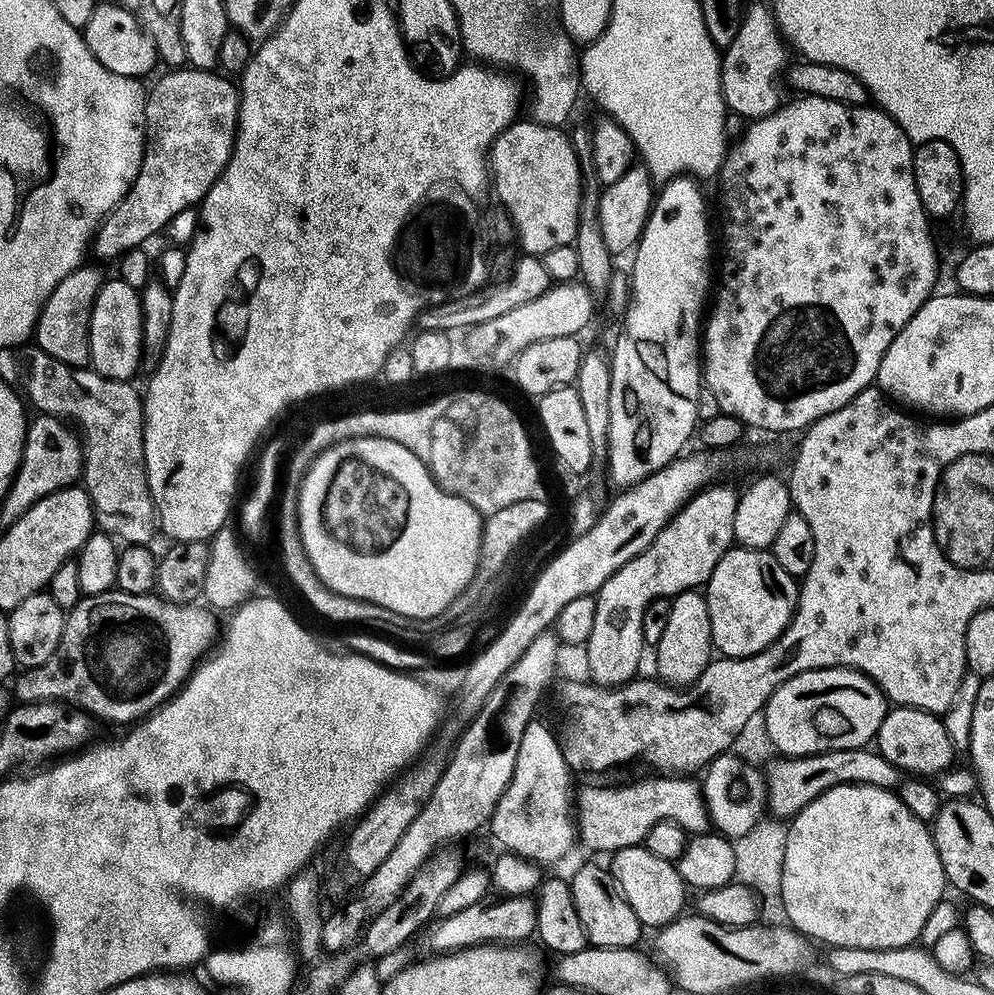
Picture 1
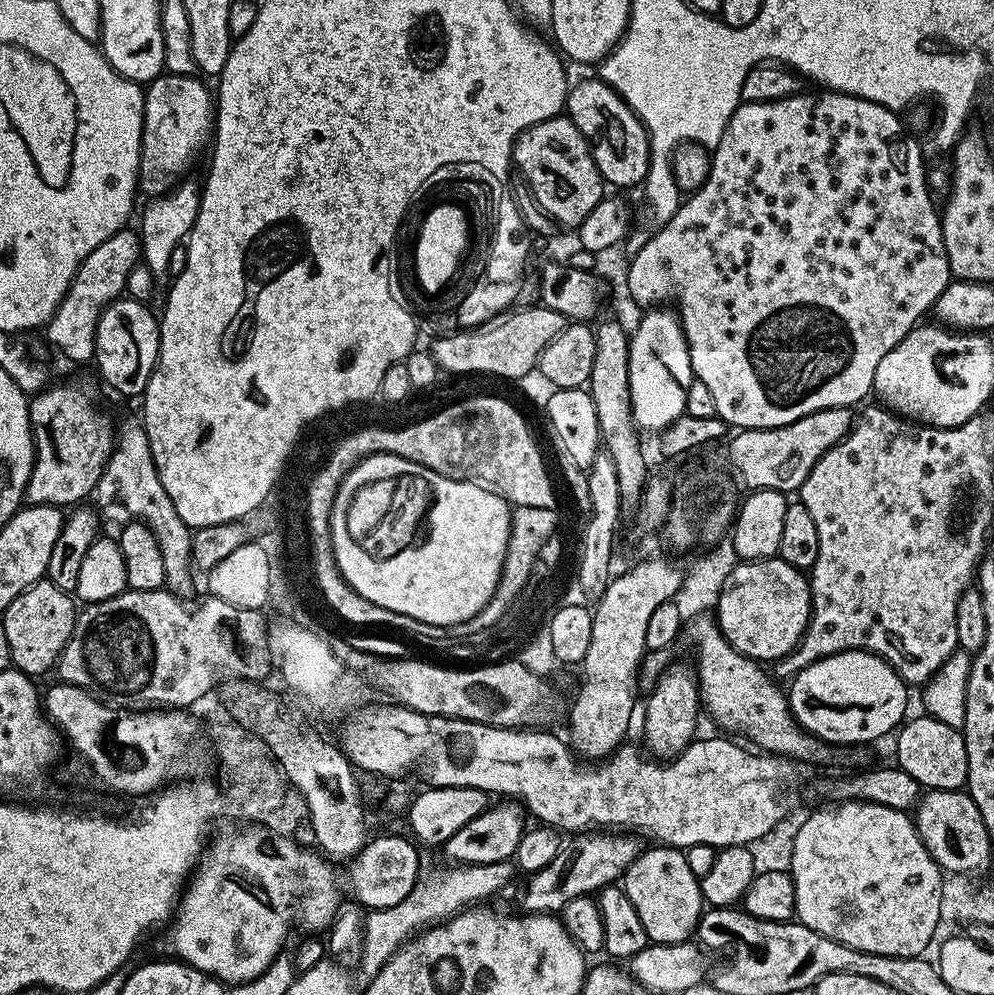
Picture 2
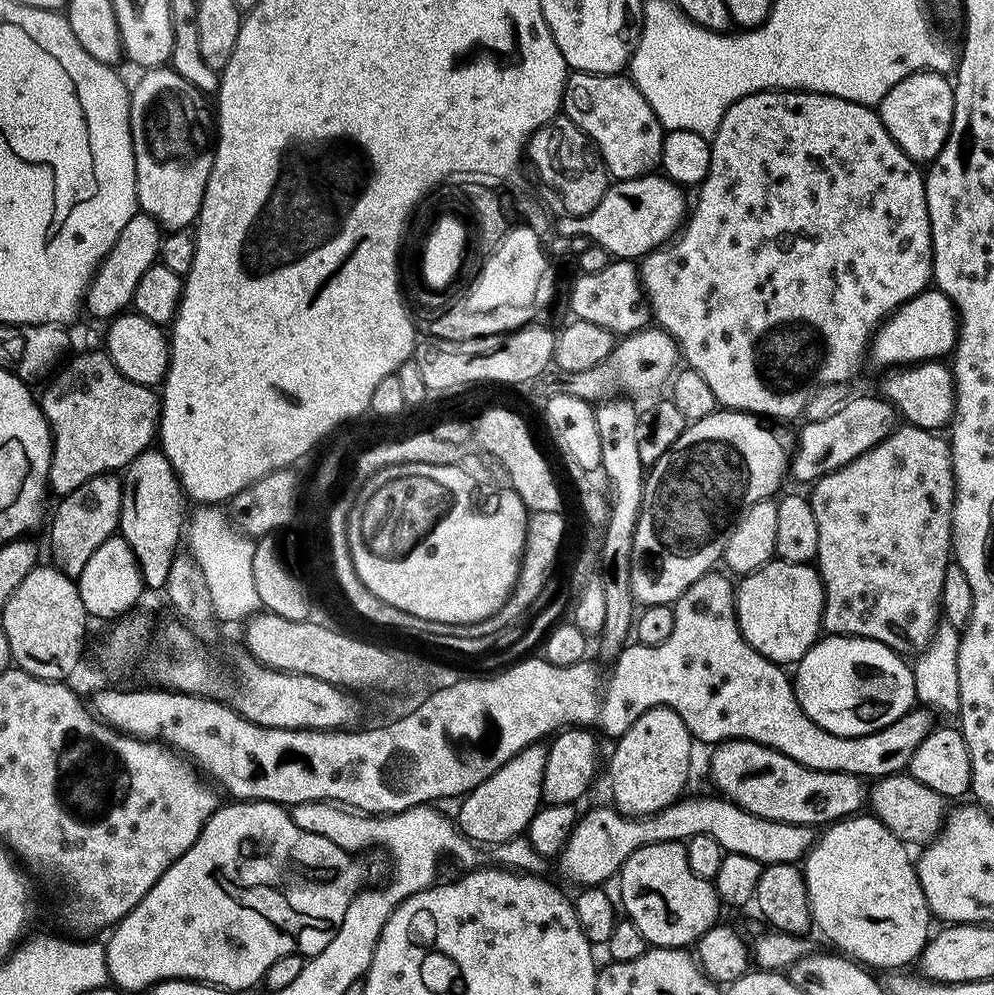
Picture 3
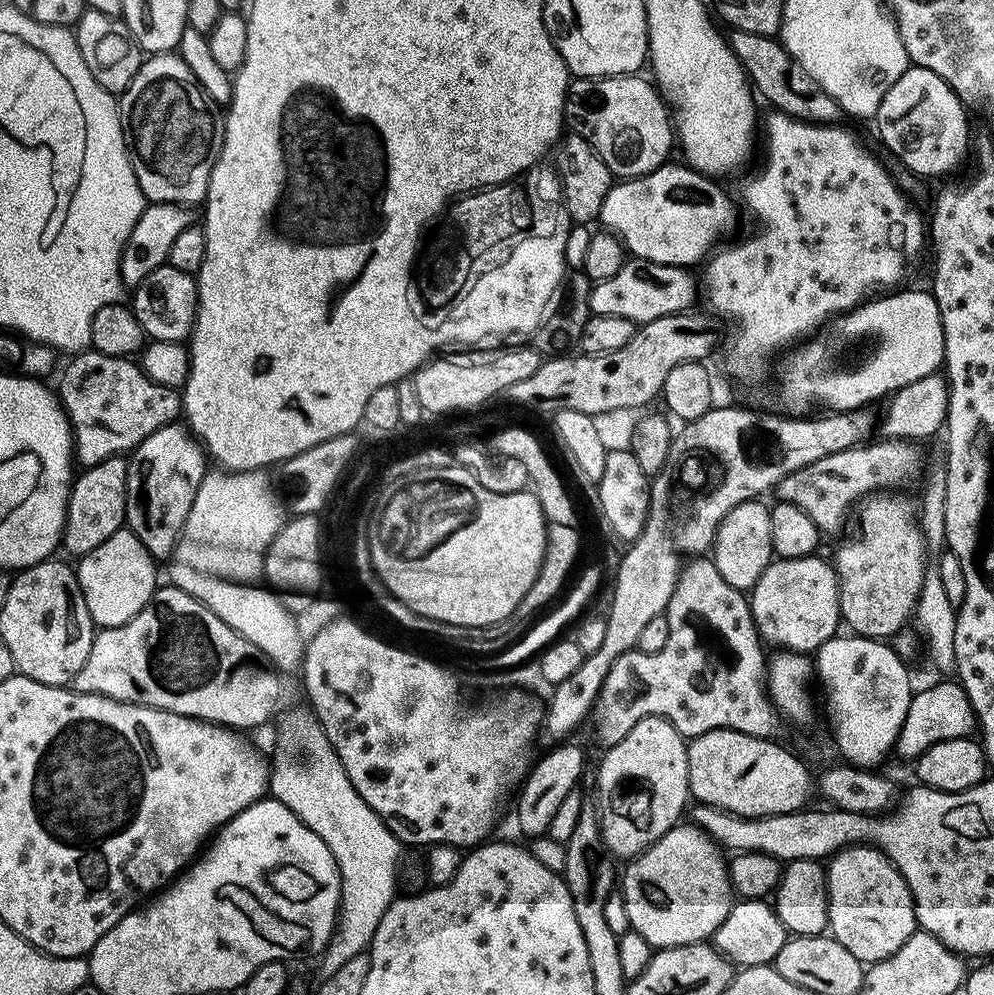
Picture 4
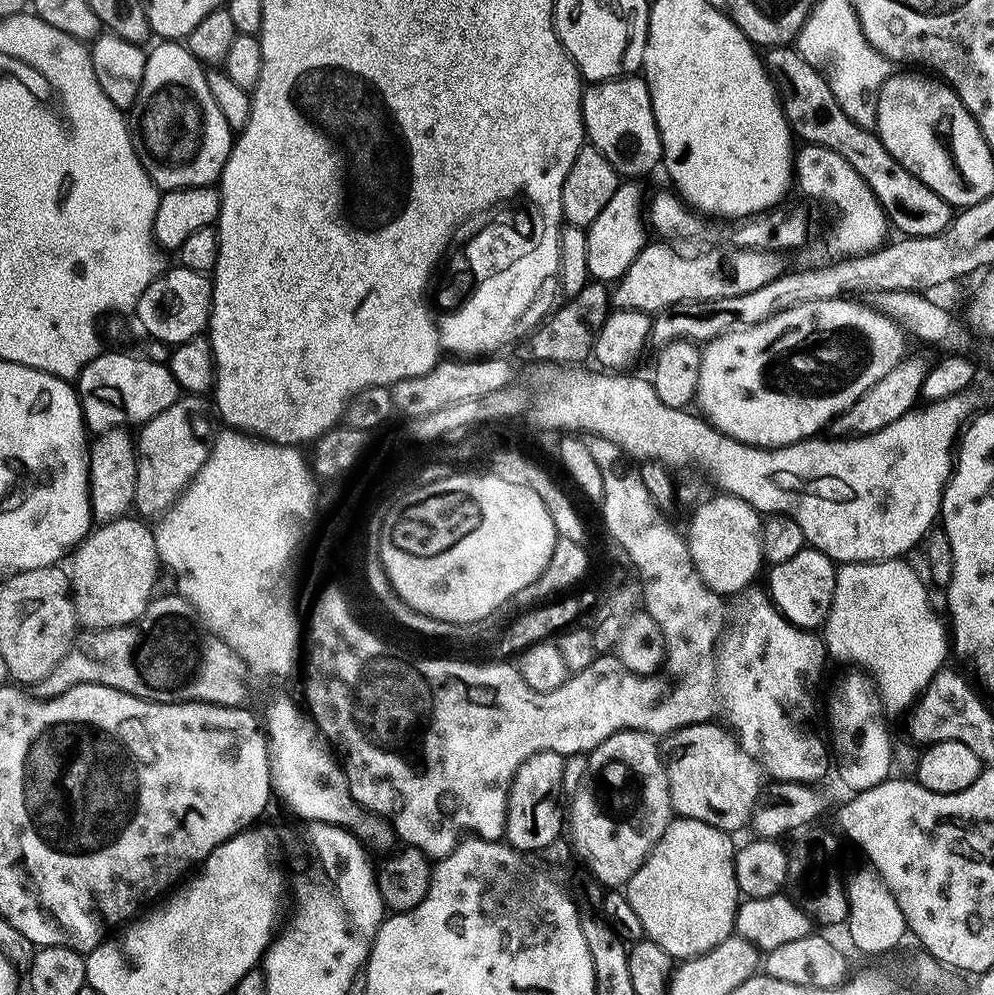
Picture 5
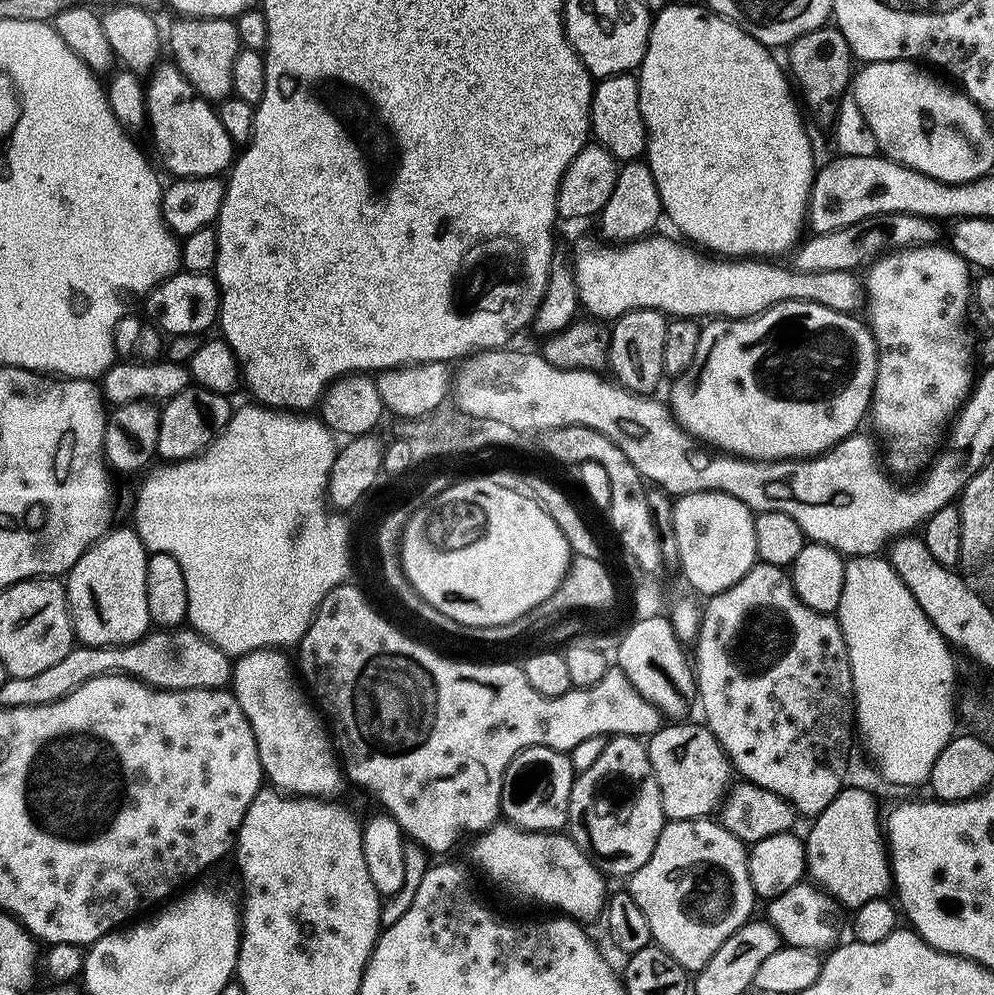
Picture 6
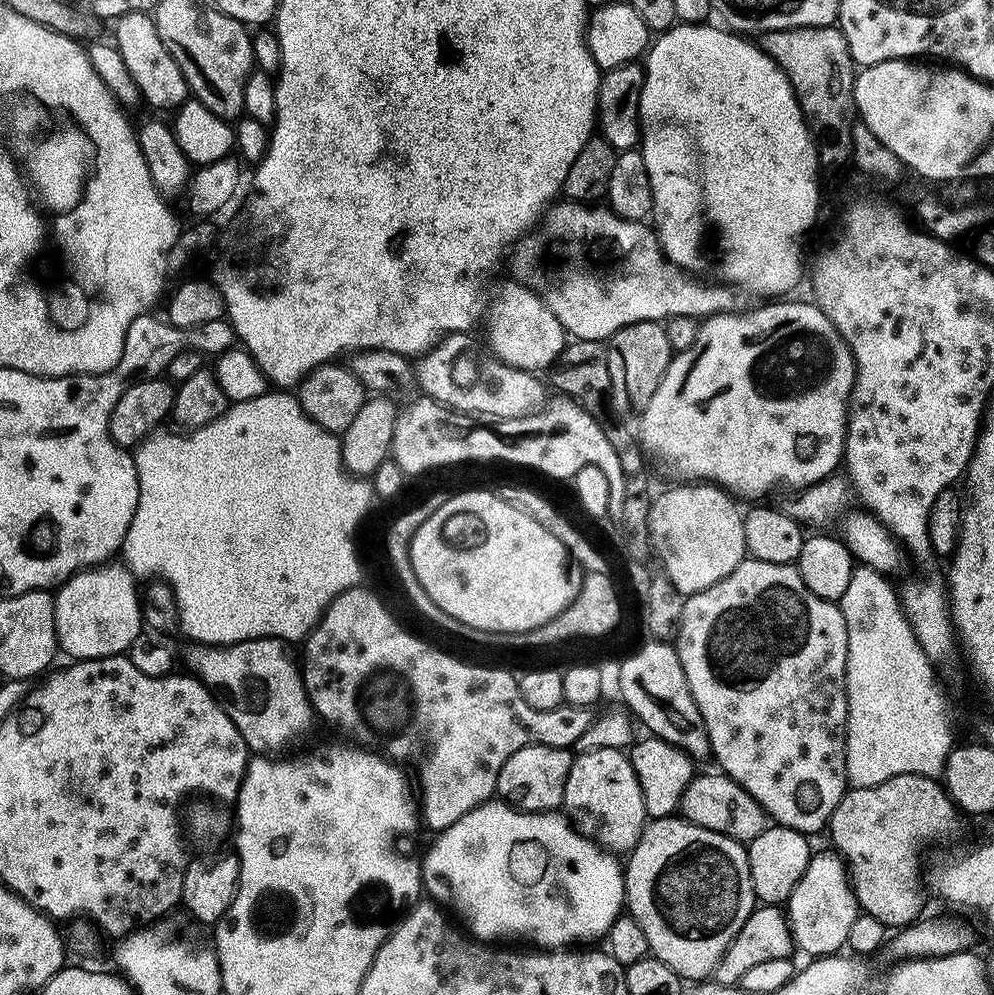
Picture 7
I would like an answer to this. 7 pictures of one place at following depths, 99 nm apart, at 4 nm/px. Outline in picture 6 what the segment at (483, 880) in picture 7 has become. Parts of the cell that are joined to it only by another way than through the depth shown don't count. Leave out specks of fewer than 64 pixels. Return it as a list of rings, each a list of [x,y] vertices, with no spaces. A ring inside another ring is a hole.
[[[497,822],[473,840],[476,840],[472,844],[473,862],[480,864],[486,875],[500,876],[497,886],[505,888],[510,895],[556,908],[552,910],[577,922],[592,920],[595,916],[597,919],[601,915],[606,904],[606,876],[597,868],[593,857],[580,850],[568,834],[528,832],[509,822]],[[559,872],[560,880],[552,880]]]

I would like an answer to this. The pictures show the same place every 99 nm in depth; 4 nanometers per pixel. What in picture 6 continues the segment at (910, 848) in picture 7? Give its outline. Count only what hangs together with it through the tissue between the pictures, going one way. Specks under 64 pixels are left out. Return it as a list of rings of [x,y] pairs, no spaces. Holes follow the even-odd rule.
[[[845,786],[811,821],[808,828],[808,836],[804,841],[804,863],[806,865],[806,876],[817,888],[822,889],[828,896],[836,901],[841,909],[855,910],[861,908],[866,902],[879,900],[889,895],[893,887],[892,874],[889,861],[886,859],[886,836],[882,831],[882,808],[876,805],[876,800],[864,788],[851,788]]]

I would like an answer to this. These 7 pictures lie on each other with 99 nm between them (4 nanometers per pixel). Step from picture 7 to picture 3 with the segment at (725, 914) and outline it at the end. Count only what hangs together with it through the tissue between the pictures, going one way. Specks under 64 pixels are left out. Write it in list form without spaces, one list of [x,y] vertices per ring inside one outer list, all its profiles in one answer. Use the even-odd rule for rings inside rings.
[[[669,842],[667,844],[648,844],[646,847],[639,848],[638,851],[632,853],[632,857],[626,861],[626,863],[624,864],[624,867],[621,868],[618,873],[618,881],[620,880],[620,900],[621,900],[621,901],[619,900],[619,903],[622,905],[622,908],[623,908],[622,903],[624,903],[624,908],[626,911],[628,911],[628,912],[625,912],[627,919],[632,920],[634,922],[634,926],[638,926],[638,930],[641,932],[642,935],[644,935],[644,939],[648,941],[649,945],[652,945],[658,948],[688,948],[689,946],[695,945],[697,941],[699,941],[700,937],[705,936],[705,934],[707,934],[707,932],[710,931],[710,929],[712,929],[713,924],[717,923],[719,916],[716,916],[716,915],[719,914],[720,908],[722,909],[722,901],[720,897],[716,895],[715,887],[713,887],[713,885],[709,883],[709,881],[707,884],[707,882],[704,881],[703,878],[700,877],[699,874],[696,873],[694,869],[692,869],[692,864],[690,861],[688,861],[688,856],[686,853],[684,853],[684,848],[685,848],[685,845],[680,842]]]

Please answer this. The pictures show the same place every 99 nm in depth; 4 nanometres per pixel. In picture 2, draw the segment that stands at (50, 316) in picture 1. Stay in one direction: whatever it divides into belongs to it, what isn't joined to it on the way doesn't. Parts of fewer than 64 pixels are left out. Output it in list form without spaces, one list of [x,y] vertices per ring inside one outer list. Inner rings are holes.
[[[121,230],[108,240],[103,240],[88,255],[86,267],[76,269],[76,275],[68,285],[68,293],[62,298],[56,315],[46,325],[49,342],[68,360],[77,360],[78,363],[84,364],[95,357],[96,321],[99,320],[105,307],[125,291],[130,270],[135,268],[141,259],[141,241],[135,231],[134,233],[128,231]],[[87,268],[92,275],[89,280]]]

